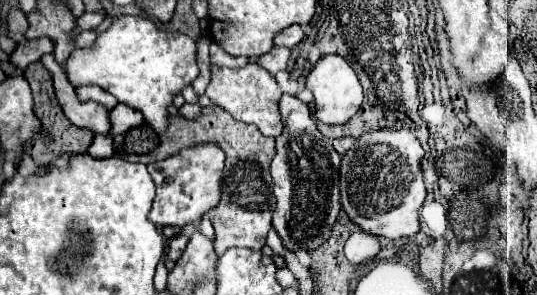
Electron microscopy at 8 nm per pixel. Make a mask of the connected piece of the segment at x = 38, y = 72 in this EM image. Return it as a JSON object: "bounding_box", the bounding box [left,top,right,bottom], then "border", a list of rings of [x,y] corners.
{"bounding_box":[22,63,94,167],"border":[[[34,63],[34,67],[28,67],[28,69],[24,71],[24,77],[28,79],[28,83],[30,83],[30,87],[32,87],[32,93],[34,93],[34,115],[36,115],[36,117],[40,119],[40,123],[42,123],[42,129],[40,129],[40,133],[36,135],[36,139],[24,143],[24,147],[22,147],[24,153],[28,153],[28,155],[36,161],[36,165],[40,165],[40,167],[46,165],[46,163],[52,163],[52,159],[56,159],[56,155],[62,155],[62,153],[66,153],[66,151],[84,153],[84,151],[92,145],[94,131],[74,127],[74,125],[66,119],[66,115],[64,115],[64,111],[62,111],[62,107],[60,107],[60,103],[58,103],[58,99],[56,99],[56,95],[54,95],[52,77],[50,77],[50,73],[44,69],[44,65],[42,65],[42,63]]]}

